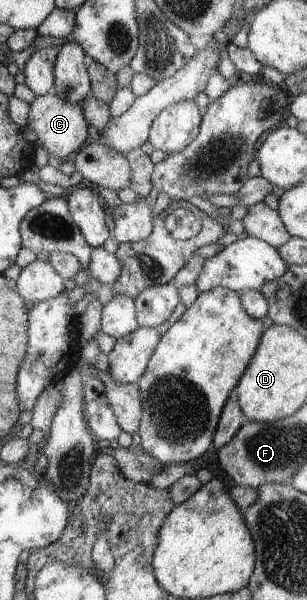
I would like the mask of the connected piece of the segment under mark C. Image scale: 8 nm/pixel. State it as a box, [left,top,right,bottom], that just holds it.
[28,92,89,158]

